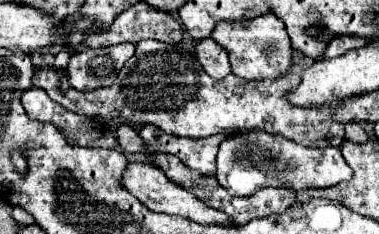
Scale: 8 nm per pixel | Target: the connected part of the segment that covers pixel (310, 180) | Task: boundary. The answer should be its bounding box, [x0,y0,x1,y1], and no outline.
[215,131,353,195]

